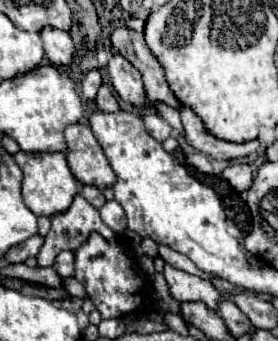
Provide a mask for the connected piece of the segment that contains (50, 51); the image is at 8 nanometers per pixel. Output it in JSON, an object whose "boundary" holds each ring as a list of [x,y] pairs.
{"boundary":[[[45,28],[41,30],[41,40],[45,46],[45,54],[55,66],[71,68],[73,58],[75,58],[75,44],[67,32],[55,30],[55,28]]]}

